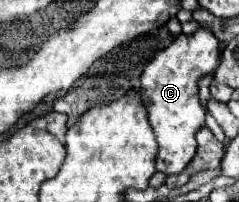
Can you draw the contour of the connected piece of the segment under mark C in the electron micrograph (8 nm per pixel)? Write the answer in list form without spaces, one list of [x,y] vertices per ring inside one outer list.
[[[203,27],[189,37],[179,35],[167,49],[159,51],[141,73],[141,103],[147,109],[149,125],[153,127],[159,145],[155,155],[155,169],[165,175],[181,173],[195,155],[195,133],[205,123],[205,111],[197,95],[197,81],[217,69],[219,47],[221,43],[213,37],[213,33]]]

